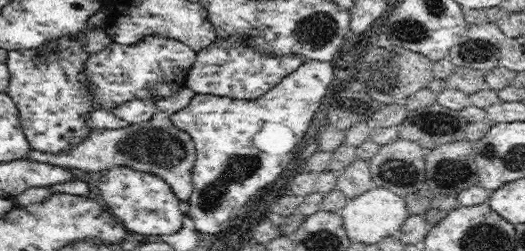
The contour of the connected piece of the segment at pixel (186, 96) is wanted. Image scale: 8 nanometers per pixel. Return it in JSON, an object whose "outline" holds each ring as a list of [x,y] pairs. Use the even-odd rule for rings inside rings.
{"outline":[[[184,86],[176,94],[155,101],[156,113],[150,121],[129,124],[126,128],[92,129],[90,136],[72,150],[54,155],[32,149],[25,158],[66,168],[80,168],[88,173],[103,172],[116,165],[138,169],[139,172],[164,178],[180,202],[188,202],[193,194],[193,168],[197,151],[193,139],[184,130],[176,129],[172,125],[171,117],[178,109],[188,106],[194,95],[191,88]]]}

